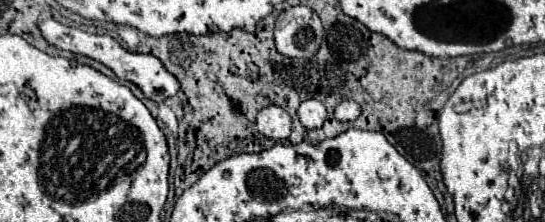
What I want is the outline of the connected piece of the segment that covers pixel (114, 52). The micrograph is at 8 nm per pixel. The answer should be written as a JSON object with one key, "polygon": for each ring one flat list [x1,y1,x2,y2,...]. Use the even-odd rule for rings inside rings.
{"polygon":[[52,18,44,20,44,22,40,24,40,30,42,30,44,38,46,38,52,46,56,46,56,48,60,48,60,50,74,52,74,54,84,54,84,56,88,56,88,58,92,58,92,60,102,62,104,66,112,68,118,78,136,84,136,86,144,92,144,96,150,98,150,100,154,100,154,102,164,102,166,98,174,96,174,94,180,90,178,78,164,68,164,64,160,62,160,58,156,58,156,56,152,56,152,54,130,52,130,50,122,48,122,46,118,44,118,40,114,40,114,38,108,36,108,34,88,34,88,32,84,32,84,30,80,30,80,28,64,26,64,24,60,24,60,22,52,20]]}

